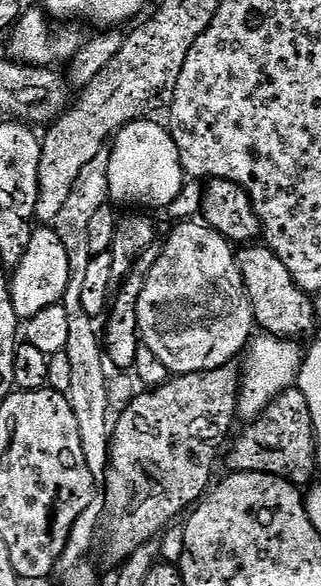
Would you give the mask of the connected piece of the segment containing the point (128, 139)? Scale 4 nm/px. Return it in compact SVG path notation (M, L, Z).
M139 120L118 131L109 147L110 163L108 164L108 184L110 185L111 203L119 202L126 208L146 208L142 206L170 206L182 194L184 171L180 164L180 152L174 143L174 137L165 125L158 120Z

